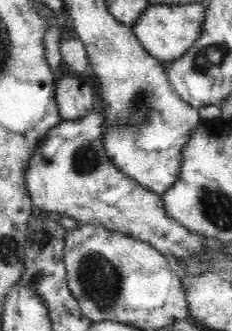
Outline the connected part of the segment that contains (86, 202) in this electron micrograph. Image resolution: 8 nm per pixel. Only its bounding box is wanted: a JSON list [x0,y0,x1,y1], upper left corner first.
[25,97,208,259]

